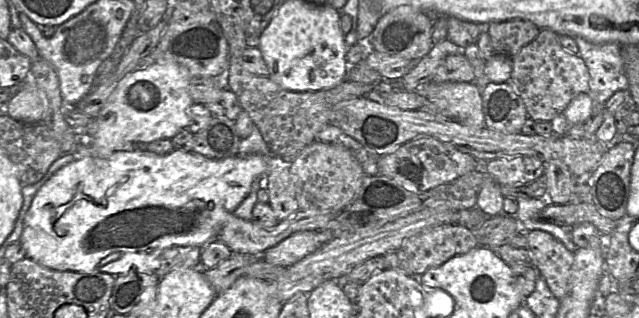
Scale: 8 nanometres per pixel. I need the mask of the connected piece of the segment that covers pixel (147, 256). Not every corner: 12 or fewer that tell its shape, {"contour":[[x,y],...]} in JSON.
{"contour":[[262,156],[84,157],[19,242],[57,271],[155,273],[204,247]]}

